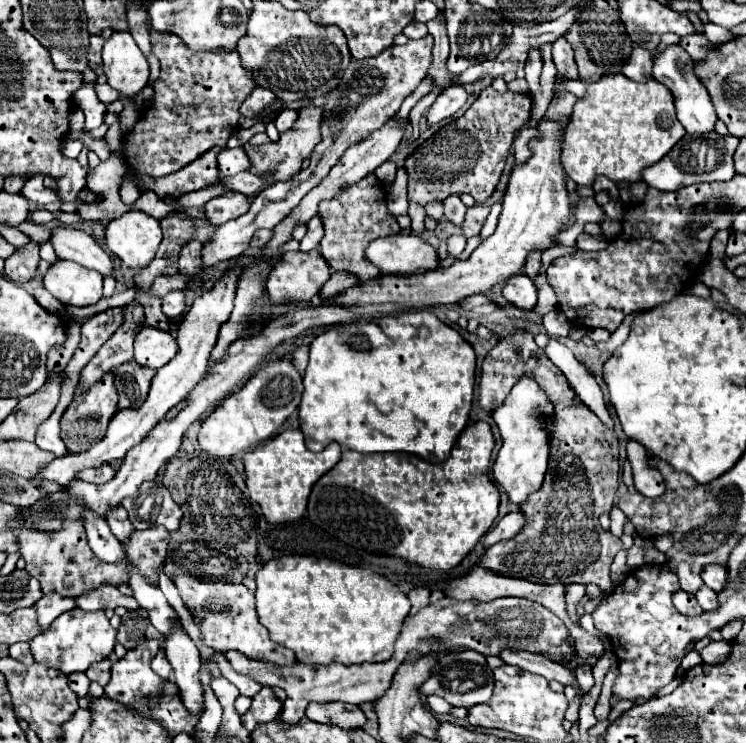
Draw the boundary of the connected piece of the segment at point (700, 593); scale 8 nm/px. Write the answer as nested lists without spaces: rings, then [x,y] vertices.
[[[702,585],[698,591],[696,591],[696,601],[700,603],[700,607],[704,609],[704,611],[712,611],[712,609],[716,609],[716,593],[712,591],[712,589],[708,589],[706,585]]]

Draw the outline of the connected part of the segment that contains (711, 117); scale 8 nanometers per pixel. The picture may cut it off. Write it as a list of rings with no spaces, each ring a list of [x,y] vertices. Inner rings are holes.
[[[670,45],[664,53],[660,53],[654,61],[654,79],[660,81],[662,85],[666,85],[670,89],[670,93],[674,95],[674,105],[676,105],[676,115],[678,115],[678,121],[684,125],[686,133],[690,135],[702,135],[702,133],[708,133],[708,131],[714,131],[714,123],[718,121],[716,117],[716,111],[714,111],[714,105],[708,97],[708,91],[704,89],[704,85],[692,77],[692,59],[690,55],[680,49],[678,45]],[[676,63],[682,63],[684,65],[684,71],[680,71],[680,67]]]

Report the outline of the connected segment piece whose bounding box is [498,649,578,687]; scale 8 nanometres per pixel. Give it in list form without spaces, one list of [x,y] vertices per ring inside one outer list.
[[[502,649],[502,651],[498,653],[498,657],[500,657],[500,659],[502,659],[506,665],[516,665],[516,667],[520,667],[520,669],[524,669],[524,671],[530,671],[530,673],[538,673],[538,675],[546,677],[548,681],[556,679],[556,681],[560,681],[562,685],[574,683],[574,685],[578,687],[578,683],[576,683],[576,675],[574,675],[574,671],[572,671],[572,669],[566,669],[566,667],[558,665],[556,661],[552,661],[552,659],[544,657],[544,655],[536,655],[536,653],[524,651],[524,649]]]

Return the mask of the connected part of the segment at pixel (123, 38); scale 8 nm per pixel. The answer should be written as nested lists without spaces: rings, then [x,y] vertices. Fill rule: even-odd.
[[[116,31],[102,51],[106,83],[126,97],[136,97],[150,77],[150,67],[128,31]]]

